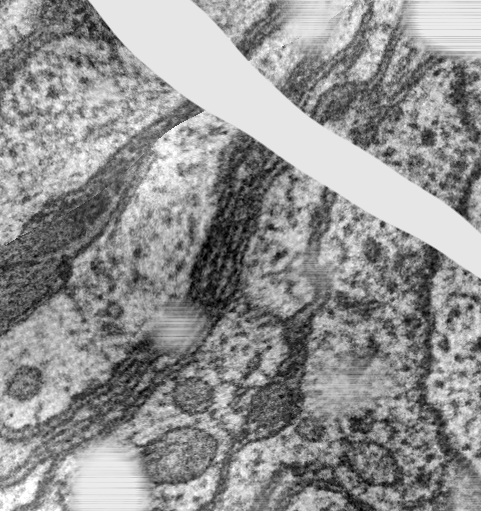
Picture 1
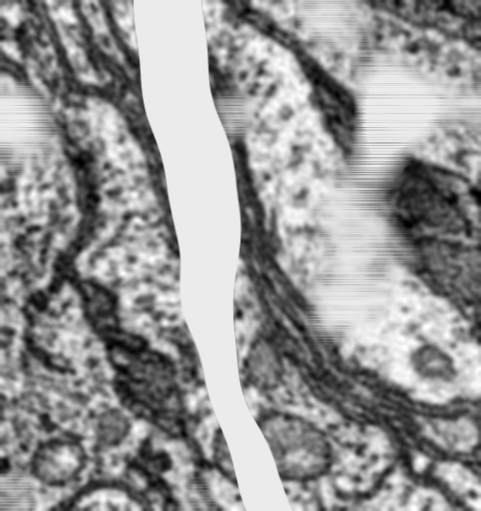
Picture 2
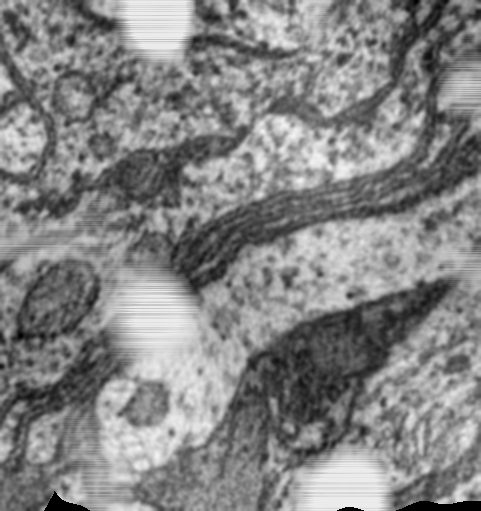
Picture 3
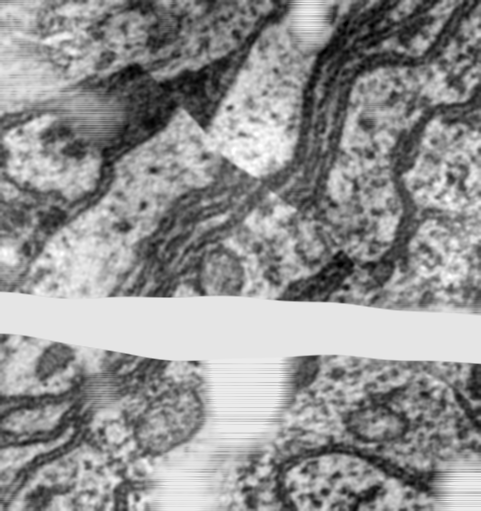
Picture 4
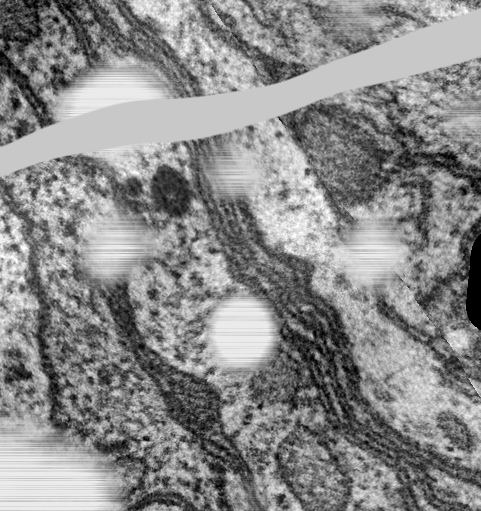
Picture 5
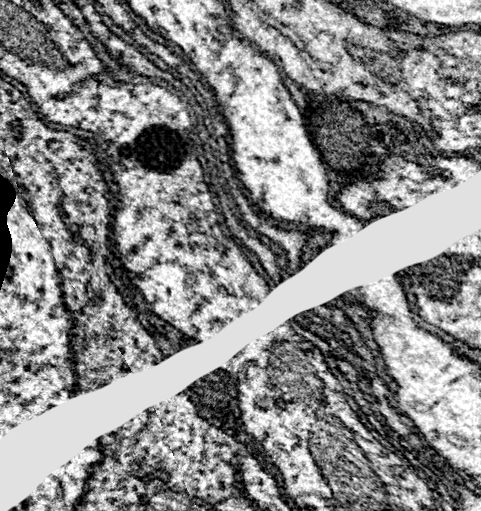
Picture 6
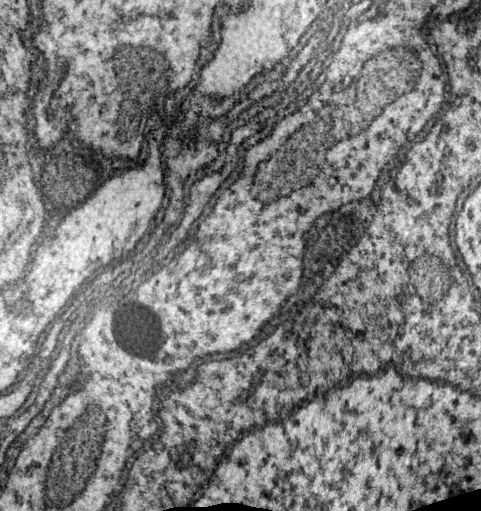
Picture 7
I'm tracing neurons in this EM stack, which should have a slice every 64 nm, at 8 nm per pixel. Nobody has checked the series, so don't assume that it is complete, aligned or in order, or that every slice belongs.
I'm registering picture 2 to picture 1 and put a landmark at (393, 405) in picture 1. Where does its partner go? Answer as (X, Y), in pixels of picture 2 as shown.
(20, 400)

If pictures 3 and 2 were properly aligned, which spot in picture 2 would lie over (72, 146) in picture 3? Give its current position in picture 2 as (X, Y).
(115, 460)

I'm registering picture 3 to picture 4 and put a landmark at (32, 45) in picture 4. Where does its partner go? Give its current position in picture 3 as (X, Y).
(415, 444)

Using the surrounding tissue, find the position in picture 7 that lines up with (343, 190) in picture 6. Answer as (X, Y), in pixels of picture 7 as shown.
(124, 146)

